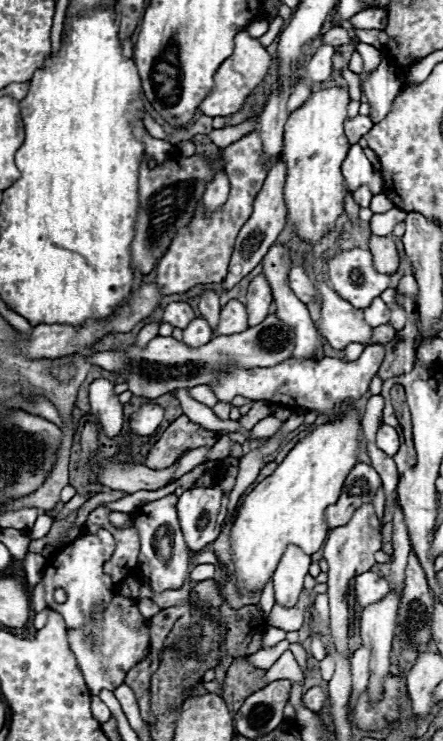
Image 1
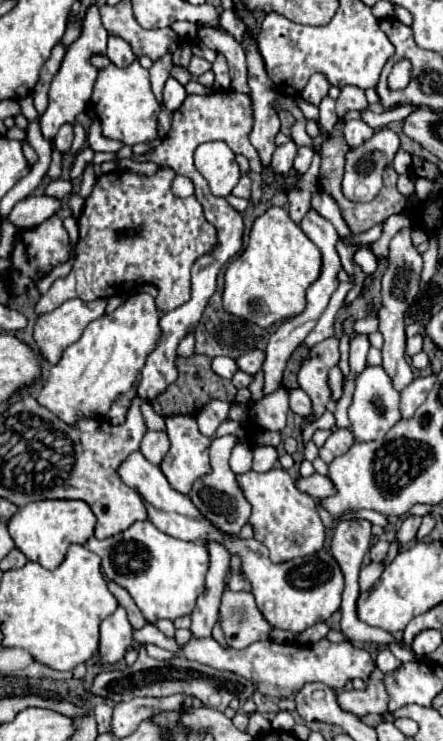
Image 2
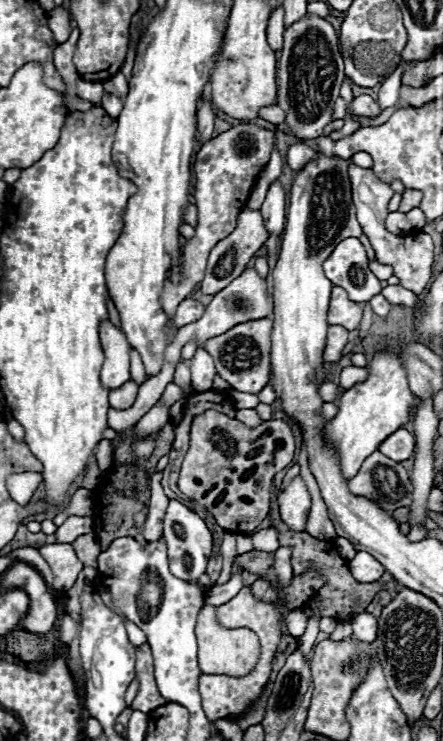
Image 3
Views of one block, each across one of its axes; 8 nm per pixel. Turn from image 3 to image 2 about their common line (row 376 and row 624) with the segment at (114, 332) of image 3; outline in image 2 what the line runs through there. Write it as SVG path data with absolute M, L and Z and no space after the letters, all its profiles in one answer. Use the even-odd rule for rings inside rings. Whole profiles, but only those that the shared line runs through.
M118 606L118 610L100 624L100 666L116 664L118 660L122 660L132 642L132 626L126 618L126 610Z

